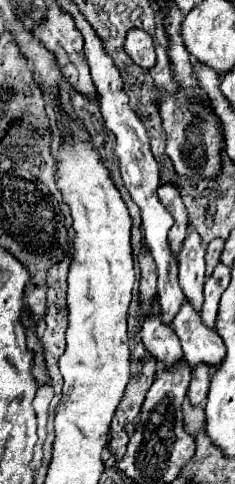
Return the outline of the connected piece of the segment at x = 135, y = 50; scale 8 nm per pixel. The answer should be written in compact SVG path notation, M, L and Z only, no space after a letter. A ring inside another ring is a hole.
M140 30L128 32L126 42L124 42L124 48L126 48L126 54L128 54L128 56L134 60L134 64L138 64L140 68L144 68L144 70L154 68L154 64L156 64L154 42L152 42L152 38L150 38L146 32L140 32Z

